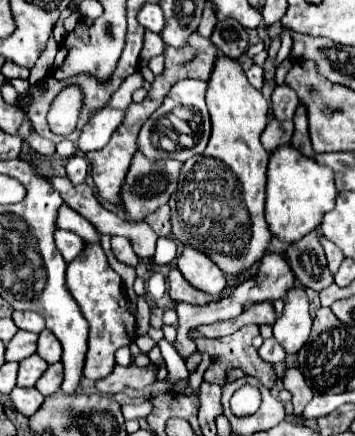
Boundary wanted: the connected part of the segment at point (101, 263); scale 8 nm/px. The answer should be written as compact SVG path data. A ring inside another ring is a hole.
M86 242L82 254L78 254L78 258L74 258L74 262L70 262L66 268L66 284L90 324L84 376L90 380L106 378L110 370L114 370L114 352L120 346L128 346L136 340L136 320L134 314L128 312L128 300L122 290L122 280L108 264L102 246L98 242Z

